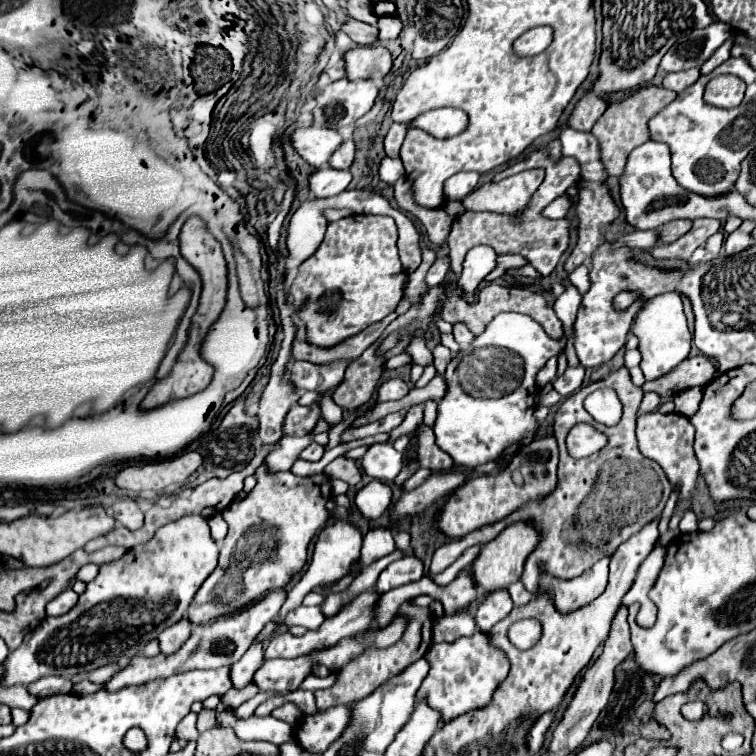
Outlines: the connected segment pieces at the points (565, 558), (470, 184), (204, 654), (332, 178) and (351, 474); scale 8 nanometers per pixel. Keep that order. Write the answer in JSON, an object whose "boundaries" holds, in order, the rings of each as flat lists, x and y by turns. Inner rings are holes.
{"boundaries":[[[620,368,620,370,612,372,610,376,606,376,604,380,594,382,594,384,574,392,572,396,568,396,566,402,556,412,556,422,554,422,554,436,560,446,556,490,542,502,526,504,518,512,510,514,508,518,504,518,496,524,488,524,460,540,440,546,432,556,428,574,434,576,434,574,442,572,444,568,448,568,466,548,480,546,486,540,494,540,496,534,500,534,508,524,520,522,520,520,526,520,526,522,532,520,542,538,540,538,538,546,532,550,532,554,526,558,522,584,526,586,528,592,534,592,534,562,544,562,546,570,558,578,566,578,566,580,576,578,582,572,586,572,588,568,592,568,600,558,612,556,616,552,616,546,620,546,620,542,626,542,632,534,636,534,636,530,640,530,640,526,646,526,648,522,656,520,666,506,672,486,670,486,664,470,654,460,648,460,646,456,642,456,638,450,635,429,642,396,644,396,642,388,634,386,626,368],[600,386,614,388,618,392,618,398,622,400,623,414,618,428,616,426,608,428,604,424,598,424,584,410,584,398,588,394,592,394,594,390,598,390],[576,422,586,422,586,424,594,426,598,432,608,436,608,446,602,454,586,458,586,460,584,458,574,460,572,456,568,456,566,436],[600,456,606,460,602,462],[610,466,612,466,612,474,610,476,606,476,606,472,602,474,602,470,608,470]],[[460,172,460,174,452,176,444,186,446,198,448,200,462,200,478,186,478,180,480,180,478,172]],[[284,590,282,592,270,592,260,602,250,604,248,608,240,610,238,614,230,614,230,616,218,618,214,622,198,624,198,626,194,626,192,636,186,640,186,644,178,652,174,652,170,656,158,654,154,658,136,656,132,660,132,664,126,666,124,670,120,670,110,682,104,684,104,688,106,690,120,690,120,688,126,688,126,686,132,686,132,684,144,684,148,680,168,678,168,676,182,674,182,672,188,672,188,670,210,670,210,668,230,666,230,664,234,664,242,658,242,654,250,648,250,644,254,642,258,632,264,628,264,624,280,612,284,600,286,600]],[[318,168,310,176,310,192,316,198,328,198,344,192,352,180,352,174,348,170,336,170,336,168]],[[342,454,340,458,332,460,324,472,330,476,330,478,340,478,344,482,348,482,350,486,356,486,360,480,362,480,362,470,358,466,356,460,352,458,346,458,346,454]]]}

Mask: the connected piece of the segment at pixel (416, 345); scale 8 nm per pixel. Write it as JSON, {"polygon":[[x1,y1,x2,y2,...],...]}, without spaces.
{"polygon":[[414,336,412,342,410,342,410,346,406,348,406,352,412,352,414,364,420,364,420,366,432,364,432,352,426,348,424,336]]}

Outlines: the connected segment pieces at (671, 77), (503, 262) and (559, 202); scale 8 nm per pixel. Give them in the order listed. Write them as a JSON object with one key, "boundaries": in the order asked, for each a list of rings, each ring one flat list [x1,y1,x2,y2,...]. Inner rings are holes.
{"boundaries":[[[692,68,692,70,682,70,682,72,672,72,672,74,666,74,662,84,664,88,672,88,674,92,682,92,684,88,688,88,690,84,694,84,700,76,700,68]],[[518,254,498,255,498,268,486,276,487,282,492,282,506,274,508,268,521,268,526,265,526,259]],[[562,194,544,210,544,216,546,218,564,218,568,214,568,210,572,208,572,204,574,204,574,196]]]}

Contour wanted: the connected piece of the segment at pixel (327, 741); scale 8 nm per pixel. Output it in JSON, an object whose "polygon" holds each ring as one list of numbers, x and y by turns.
{"polygon":[[334,706,326,712,304,716,296,724,296,742,308,752,324,752,348,724,348,706]]}

